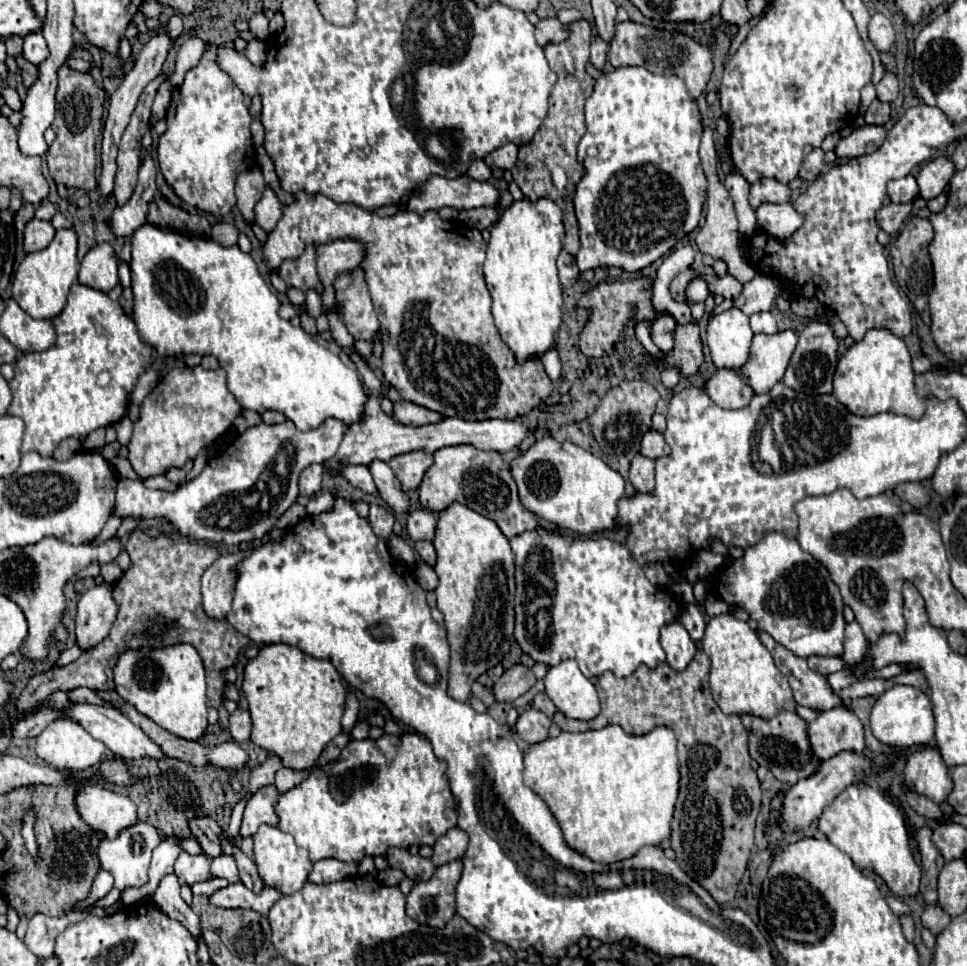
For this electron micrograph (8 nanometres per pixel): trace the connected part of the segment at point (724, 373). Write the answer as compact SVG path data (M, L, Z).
M718 369L704 383L704 391L722 409L742 409L754 397L754 391L740 379L738 371Z

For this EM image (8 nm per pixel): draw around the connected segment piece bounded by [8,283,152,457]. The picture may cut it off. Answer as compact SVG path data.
M74 283L70 287L64 311L50 319L50 323L56 331L56 343L42 353L24 353L14 365L14 379L8 383L12 389L12 403L8 413L24 419L26 423L22 453L36 451L42 457L50 457L60 445L60 441L68 437L86 437L98 427L118 423L128 411L128 399L138 377L146 371L152 359L152 349L140 339L132 317L122 311L118 301L112 301L106 293L96 291L92 287Z

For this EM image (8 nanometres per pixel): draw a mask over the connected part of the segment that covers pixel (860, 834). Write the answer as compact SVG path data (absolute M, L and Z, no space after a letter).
M864 781L848 785L848 789L836 795L836 799L820 815L818 831L844 851L856 867L870 869L880 875L894 895L918 895L922 871L910 853L904 815L894 803L886 801L878 789L872 789Z

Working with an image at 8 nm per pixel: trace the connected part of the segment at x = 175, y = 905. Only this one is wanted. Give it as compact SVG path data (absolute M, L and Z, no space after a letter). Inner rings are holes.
M174 873L162 877L152 901L156 903L156 907L162 913L168 913L168 917L178 919L192 935L200 935L202 933L198 915L180 897L180 883L178 883L178 877Z

